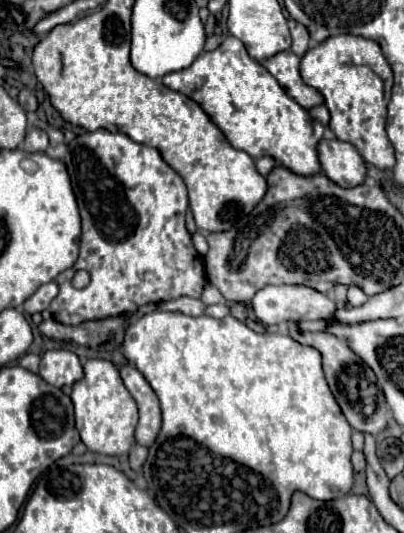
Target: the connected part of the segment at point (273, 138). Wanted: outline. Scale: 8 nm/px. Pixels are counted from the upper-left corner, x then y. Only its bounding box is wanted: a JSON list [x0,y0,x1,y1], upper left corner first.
[162,37,324,177]

